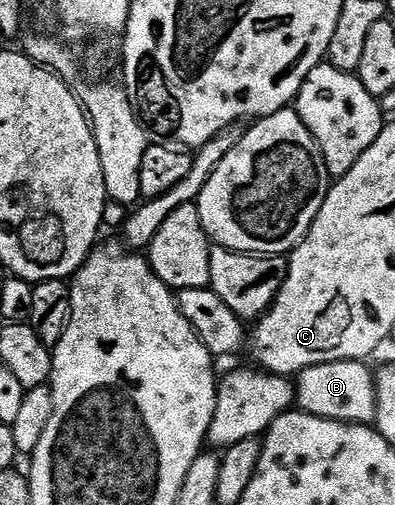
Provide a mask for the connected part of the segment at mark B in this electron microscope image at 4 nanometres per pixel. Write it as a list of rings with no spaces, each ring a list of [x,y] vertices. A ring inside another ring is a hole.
[[[345,359],[335,363],[312,365],[298,372],[296,376],[296,403],[310,415],[335,419],[341,423],[370,425],[378,418],[378,402],[374,388],[373,370],[366,368],[362,361]]]

